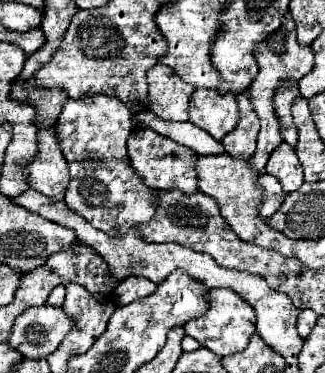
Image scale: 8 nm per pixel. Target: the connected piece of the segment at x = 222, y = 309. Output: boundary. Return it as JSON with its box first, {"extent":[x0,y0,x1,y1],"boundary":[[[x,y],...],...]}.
{"extent":[184,288,256,356],"boundary":[[[216,288],[210,290],[210,308],[208,314],[200,318],[192,318],[188,326],[184,326],[186,334],[196,338],[204,348],[210,348],[212,352],[220,356],[228,356],[232,352],[240,352],[248,346],[250,338],[256,332],[256,314],[248,302],[244,302],[234,290],[228,288]]]}

